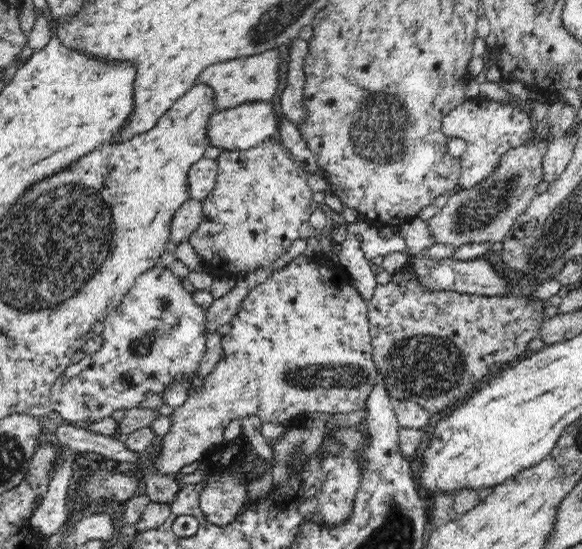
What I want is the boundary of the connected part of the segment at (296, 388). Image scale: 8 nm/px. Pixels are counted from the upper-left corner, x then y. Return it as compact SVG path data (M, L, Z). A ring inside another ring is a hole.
M300 255L291 260L287 266L271 271L269 278L265 282L258 284L247 295L241 308L237 311L237 316L232 319L233 330L226 336L222 336L224 353L212 372L204 378L202 388L196 393L189 393L183 406L175 408L174 413L170 416L172 418L170 433L163 437L161 455L156 462L152 463L155 471L171 476L179 474L187 464L191 464L196 460L205 460L207 452L212 447L224 443L223 430L234 418L243 419L255 415L263 423L288 425L308 412L325 412L325 414L339 414L341 412L341 414L349 414L349 412L355 412L355 410L365 406L366 400L369 398L373 387L377 385L376 380L379 377L372 354L373 347L368 324L367 303L368 301L365 300L365 297L352 285L349 272L340 265L335 266L335 264L330 264L330 262L319 260L319 256L311 258Z

